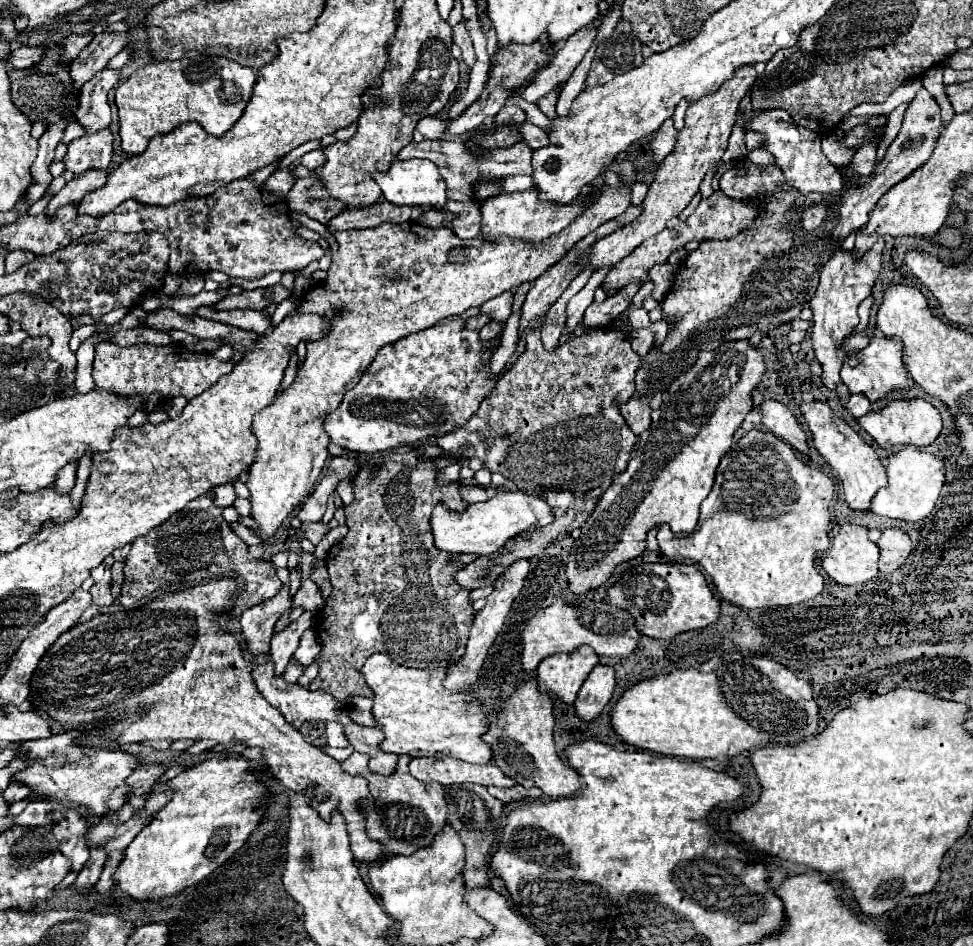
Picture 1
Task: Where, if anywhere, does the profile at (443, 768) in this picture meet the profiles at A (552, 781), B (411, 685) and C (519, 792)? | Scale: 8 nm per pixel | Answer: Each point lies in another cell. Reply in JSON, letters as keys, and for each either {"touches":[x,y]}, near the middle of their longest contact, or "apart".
{"A":{"touches":[505,773]},"B":{"touches":[454,757]},"C":{"touches":[502,787]}}

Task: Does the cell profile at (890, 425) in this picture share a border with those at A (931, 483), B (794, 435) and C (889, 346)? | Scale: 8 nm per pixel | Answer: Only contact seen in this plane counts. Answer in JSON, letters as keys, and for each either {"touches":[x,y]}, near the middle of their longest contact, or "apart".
{"A":{"touches":[911,446]},"B":"apart","C":{"touches":[893,399]}}

